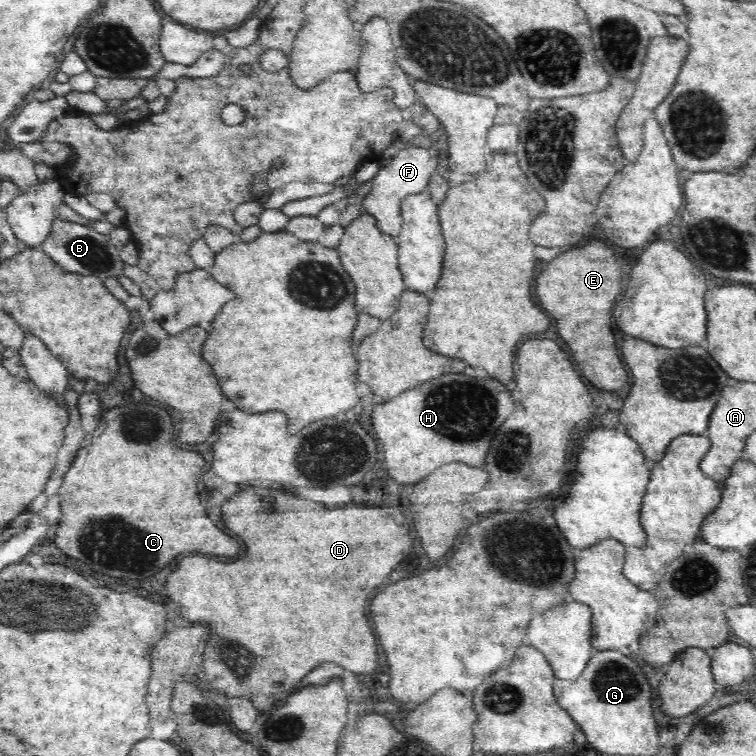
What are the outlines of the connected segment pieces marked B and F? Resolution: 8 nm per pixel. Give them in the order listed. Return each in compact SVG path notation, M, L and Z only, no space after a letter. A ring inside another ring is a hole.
M56 218L50 234L39 247L68 272L93 274L99 276L103 281L108 276L119 277L123 274L125 263L120 257L120 251L109 241L109 235L102 234L88 225L78 225L74 221Z
M411 147L396 152L392 159L381 164L378 174L373 178L370 192L363 198L361 206L376 220L378 228L387 235L397 237L401 233L403 216L401 203L407 196L426 190L431 176L436 173L438 166L438 150L436 148Z

